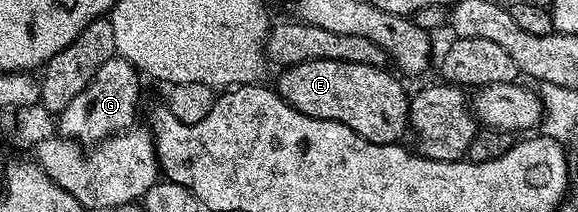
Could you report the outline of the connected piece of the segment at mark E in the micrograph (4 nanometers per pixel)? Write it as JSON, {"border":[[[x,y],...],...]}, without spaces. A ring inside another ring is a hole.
{"border":[[[306,60],[297,66],[281,69],[280,79],[274,86],[280,97],[298,112],[341,122],[374,144],[391,146],[399,143],[404,133],[409,133],[410,94],[404,91],[403,84],[399,82],[401,79],[389,70],[346,60]]]}

